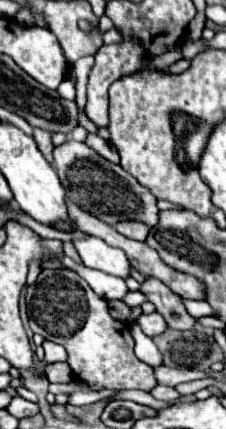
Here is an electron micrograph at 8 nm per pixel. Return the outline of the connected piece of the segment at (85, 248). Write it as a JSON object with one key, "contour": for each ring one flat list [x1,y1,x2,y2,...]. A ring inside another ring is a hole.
{"contour":[[84,237,84,239,74,239,72,241,82,263,90,269,98,269,116,277,128,277,130,275,130,263,124,255,122,249,110,247,106,241,98,237]]}

